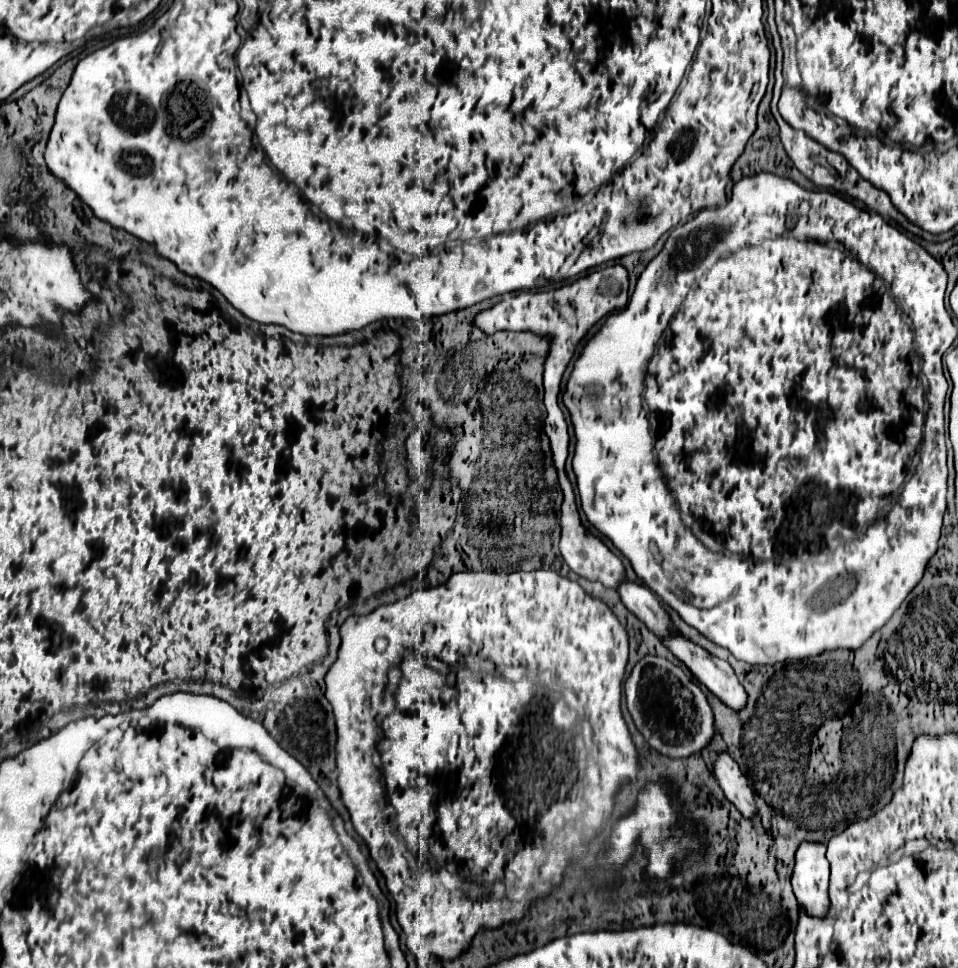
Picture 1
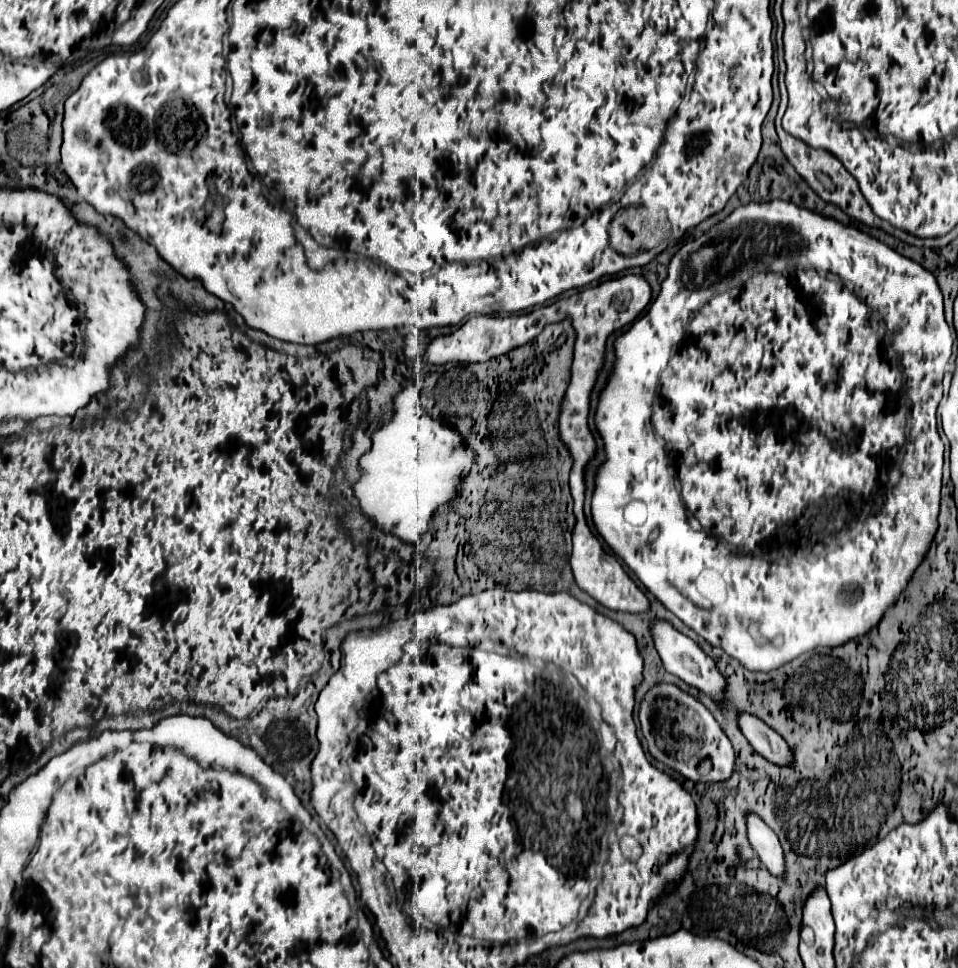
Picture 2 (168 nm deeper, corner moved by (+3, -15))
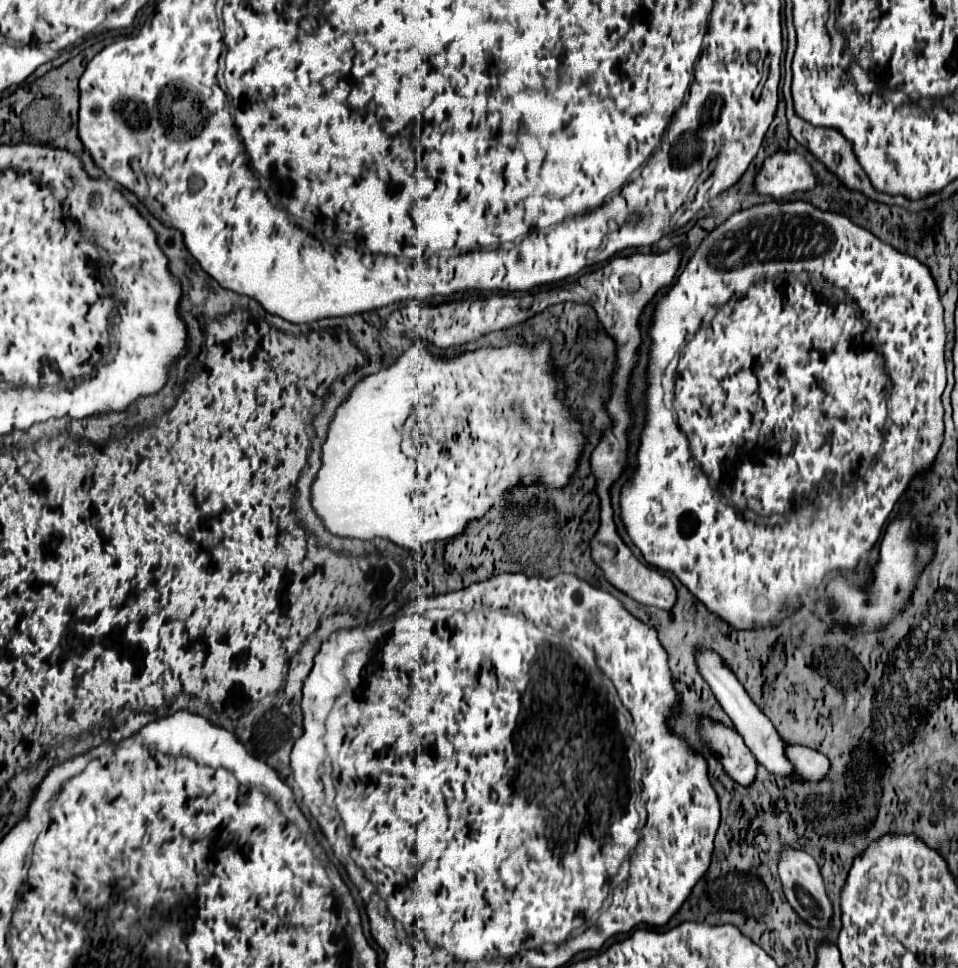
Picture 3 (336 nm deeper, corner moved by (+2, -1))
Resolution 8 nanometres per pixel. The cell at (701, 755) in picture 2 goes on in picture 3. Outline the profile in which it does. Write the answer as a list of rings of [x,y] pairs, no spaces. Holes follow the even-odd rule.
[[[702,719],[700,733],[704,741],[708,741],[710,749],[718,753],[718,759],[722,761],[726,773],[740,785],[752,785],[758,771],[758,761],[750,753],[750,749],[744,745],[738,731],[724,727],[720,723],[714,723],[712,719]]]

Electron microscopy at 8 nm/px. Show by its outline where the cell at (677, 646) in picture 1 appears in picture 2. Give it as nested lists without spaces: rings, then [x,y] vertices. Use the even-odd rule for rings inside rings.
[[[739,711],[737,713],[737,727],[745,735],[745,739],[751,743],[751,747],[759,755],[763,755],[765,759],[769,759],[777,765],[785,765],[791,761],[791,753],[789,753],[787,743],[781,739],[781,735],[777,735],[761,719]]]

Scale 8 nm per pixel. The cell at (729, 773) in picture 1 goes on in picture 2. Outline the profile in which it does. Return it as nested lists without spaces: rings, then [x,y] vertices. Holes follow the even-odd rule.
[[[747,813],[745,821],[747,821],[745,823],[747,839],[749,839],[751,847],[757,851],[759,859],[765,863],[765,867],[773,875],[781,875],[783,873],[783,851],[781,851],[781,843],[777,839],[777,835],[755,813]]]

